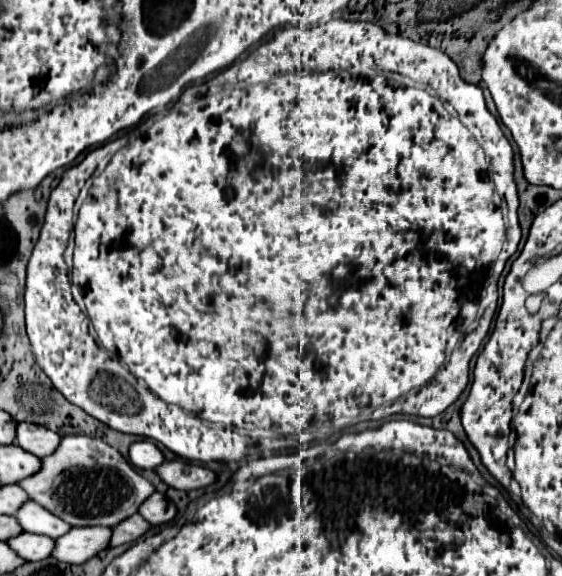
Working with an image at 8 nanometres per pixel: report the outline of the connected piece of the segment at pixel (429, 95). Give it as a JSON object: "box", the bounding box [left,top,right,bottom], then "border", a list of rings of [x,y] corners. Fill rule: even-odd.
{"box":[24,19,520,464],"border":[[[332,19],[332,21],[328,21],[324,25],[318,25],[318,27],[292,27],[290,25],[290,27],[278,29],[268,43],[262,43],[260,47],[256,47],[244,61],[236,61],[230,67],[226,67],[224,71],[220,71],[212,81],[188,87],[180,95],[180,99],[174,103],[174,107],[166,110],[164,114],[151,116],[148,120],[148,127],[140,129],[140,133],[132,141],[128,141],[127,143],[126,139],[124,141],[124,138],[119,138],[118,141],[105,143],[100,148],[90,151],[87,155],[81,163],[64,172],[59,184],[51,192],[50,201],[48,201],[48,211],[46,211],[46,217],[44,217],[44,225],[40,229],[38,243],[36,243],[36,247],[32,251],[30,261],[28,261],[24,305],[28,337],[30,337],[30,343],[34,347],[34,353],[36,353],[36,359],[38,359],[42,371],[52,379],[54,387],[70,403],[78,405],[88,415],[96,417],[98,421],[106,423],[108,427],[112,427],[116,431],[154,439],[154,441],[162,443],[164,447],[168,447],[170,451],[174,451],[178,457],[184,457],[186,461],[207,464],[212,461],[240,461],[244,457],[250,457],[250,455],[256,455],[256,453],[262,453],[262,451],[278,451],[278,449],[308,445],[312,441],[326,441],[334,433],[346,429],[348,425],[354,425],[354,423],[360,423],[360,421],[380,421],[380,419],[386,419],[386,417],[398,415],[398,413],[416,415],[416,417],[436,417],[448,405],[452,405],[460,397],[460,393],[466,389],[466,385],[468,385],[468,373],[470,373],[470,360],[478,352],[482,342],[488,335],[492,315],[496,311],[498,279],[500,279],[500,275],[504,271],[504,263],[516,253],[518,243],[520,243],[520,225],[518,225],[519,206],[512,206],[513,203],[518,201],[518,193],[516,193],[516,183],[514,183],[514,175],[512,175],[512,171],[514,171],[512,169],[512,147],[510,147],[508,139],[504,137],[504,133],[502,133],[496,117],[486,109],[486,101],[484,101],[482,89],[478,85],[466,83],[460,77],[456,63],[446,53],[442,53],[440,49],[432,49],[428,45],[404,39],[400,35],[390,35],[380,25],[366,23],[366,21]],[[90,178],[92,181],[94,180],[94,183],[92,183],[92,187],[88,191],[88,197],[86,197],[78,214],[75,216],[74,205],[76,199],[80,190]],[[472,323],[476,323],[476,329],[472,329],[470,333],[464,333],[466,325],[472,325]],[[446,353],[452,353],[448,365],[444,365]],[[100,371],[114,371],[116,377],[120,377],[126,383],[130,383],[138,391],[138,405],[140,407],[136,409],[136,403],[130,403],[128,409],[114,411],[114,409],[108,409],[104,405],[98,405],[98,403],[90,401],[90,393],[88,393],[90,391],[90,381],[94,381],[94,373],[100,373]]]}

